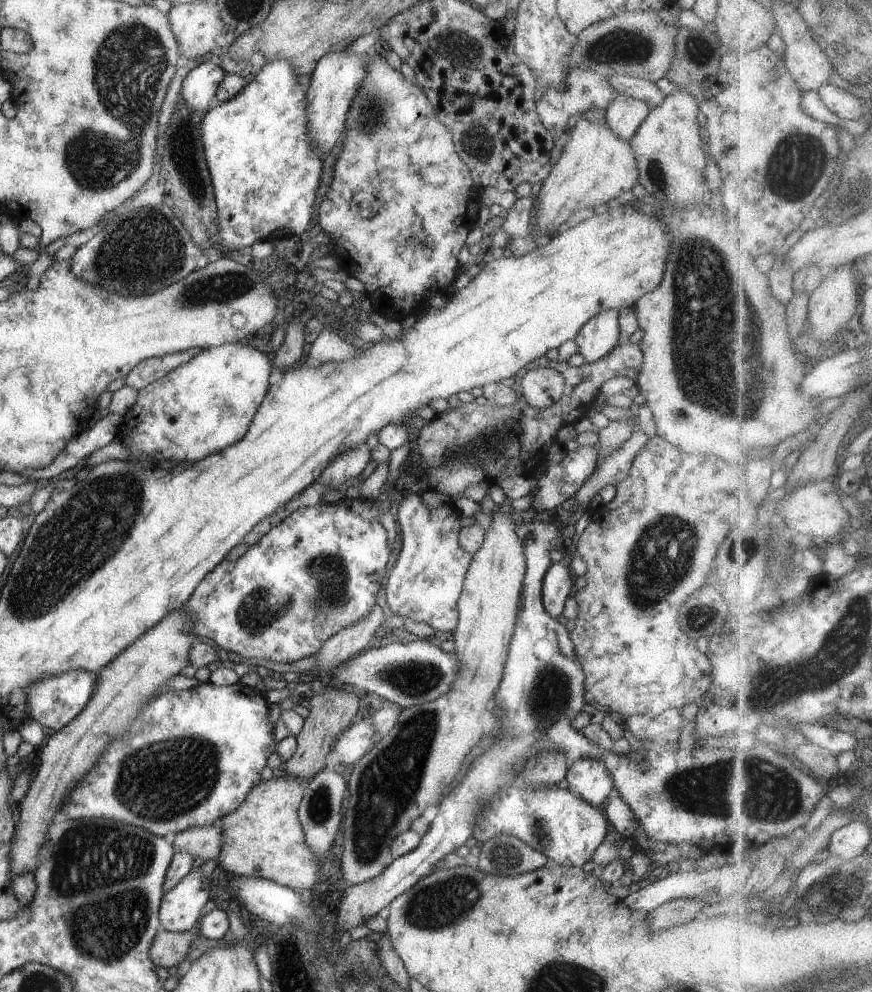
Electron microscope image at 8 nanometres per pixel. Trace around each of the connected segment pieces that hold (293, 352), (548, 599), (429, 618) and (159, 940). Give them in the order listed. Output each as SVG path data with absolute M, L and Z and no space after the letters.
M296 318L290 324L285 324L285 328L286 338L273 360L274 367L278 370L292 370L294 364L299 362L304 354L306 324L303 325Z
M552 562L541 587L544 609L552 618L558 619L563 614L566 599L574 594L573 587L574 578L570 569L558 562Z
M421 493L408 494L402 500L398 512L397 523L402 532L402 548L396 564L390 574L387 575L386 583L386 607L388 614L393 617L406 619L413 622L425 622L430 625L436 633L454 633L457 628L459 613L458 600L462 594L464 580L471 564L473 556L462 550L459 544L458 534L462 527L460 525L460 514L451 505L431 509L423 504Z
M161 929L148 950L150 959L156 967L161 966L165 969L178 967L193 950L192 944L197 936L198 934L193 930L178 933Z

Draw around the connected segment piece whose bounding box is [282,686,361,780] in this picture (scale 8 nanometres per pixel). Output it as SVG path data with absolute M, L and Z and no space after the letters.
M326 686L324 692L314 694L310 699L310 705L310 714L304 720L301 732L295 737L296 751L288 761L282 764L286 767L286 774L298 780L311 780L320 770L326 768L326 756L332 751L336 738L344 730L348 730L352 725L352 718L361 708L360 698L356 694L346 693L334 686Z

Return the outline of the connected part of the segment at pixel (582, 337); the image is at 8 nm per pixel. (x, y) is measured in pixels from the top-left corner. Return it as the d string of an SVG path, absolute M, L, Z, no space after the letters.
M611 309L590 318L573 340L584 362L594 363L612 354L619 339L619 311Z

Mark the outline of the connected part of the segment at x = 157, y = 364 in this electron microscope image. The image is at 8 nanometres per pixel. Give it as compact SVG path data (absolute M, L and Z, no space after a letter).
M190 348L190 350L184 350L184 352L148 358L140 362L126 378L124 377L124 384L138 390L145 388L148 384L164 378L168 372L176 370L178 366L186 364L188 360L198 356L200 352L200 348Z

